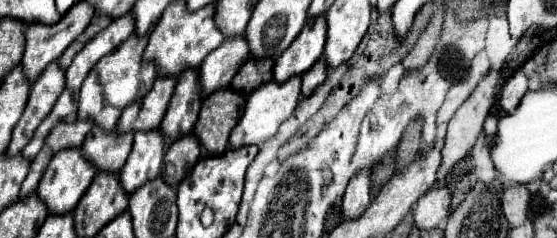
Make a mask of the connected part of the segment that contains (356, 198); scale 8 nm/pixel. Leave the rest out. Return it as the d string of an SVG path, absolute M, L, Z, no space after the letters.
M372 166L362 168L348 182L342 202L342 216L344 218L360 216L360 212L364 212L364 208L370 204L370 192L372 192Z

